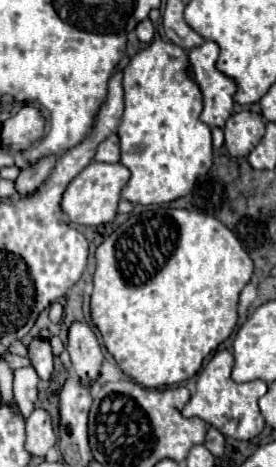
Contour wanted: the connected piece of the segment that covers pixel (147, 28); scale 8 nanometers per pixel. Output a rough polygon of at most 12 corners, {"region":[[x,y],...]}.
{"region":[[150,19],[142,21],[136,35],[142,43],[154,39],[154,25]]}

